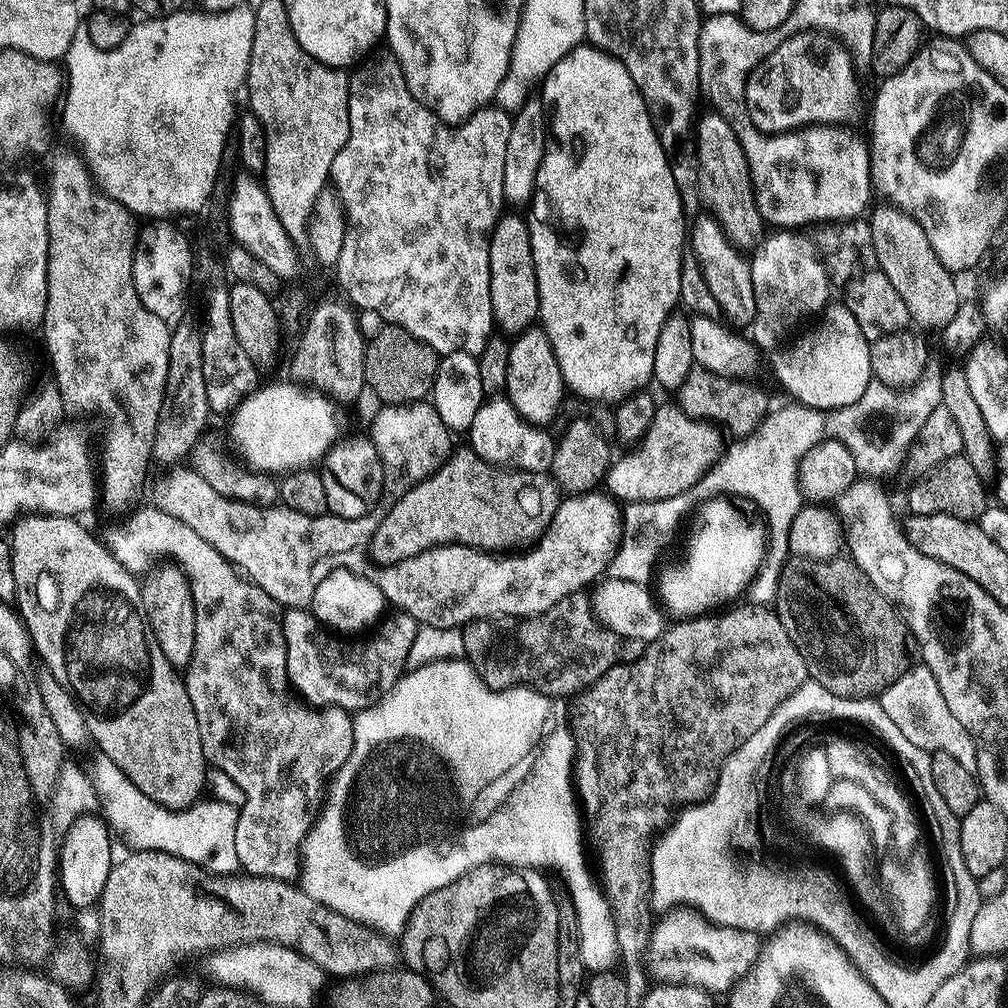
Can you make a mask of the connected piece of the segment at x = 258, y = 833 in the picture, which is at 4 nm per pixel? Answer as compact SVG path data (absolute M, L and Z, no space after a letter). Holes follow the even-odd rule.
M222 553L216 556L216 560L184 560L178 567L191 587L192 601L196 607L194 650L187 668L182 672L182 687L186 690L188 707L196 721L198 752L203 759L205 756L218 771L225 772L240 787L240 792L244 795L244 805L241 803L236 813L234 846L230 850L231 855L236 855L237 862L244 867L241 869L249 876L265 876L275 880L291 881L298 868L298 851L308 834L306 833L308 824L310 828L308 787L323 772L335 774L346 762L352 749L353 717L349 709L309 706L299 699L291 700L283 691L274 696L268 692L268 684L274 678L266 678L266 682L262 682L260 674L256 674L254 682L244 682L240 684L240 688L236 686L236 688L224 690L226 694L216 694L216 692L210 694L208 628L212 628L212 622L224 622L226 626L252 626L252 634L281 632L281 617L278 612L276 616L278 605L268 597L266 590L241 578L237 569L225 560ZM216 698L222 698L224 702L220 704L216 702Z

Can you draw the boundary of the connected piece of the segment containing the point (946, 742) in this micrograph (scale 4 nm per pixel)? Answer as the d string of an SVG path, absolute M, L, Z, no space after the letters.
M923 666L909 667L885 692L880 693L878 703L885 712L883 715L892 720L894 726L898 726L910 742L931 754L948 754L957 764L966 766L967 769L977 769L977 741L972 733L966 730L966 726L962 726L962 722L954 718L954 710L950 710L946 698L942 698L942 690L931 670Z

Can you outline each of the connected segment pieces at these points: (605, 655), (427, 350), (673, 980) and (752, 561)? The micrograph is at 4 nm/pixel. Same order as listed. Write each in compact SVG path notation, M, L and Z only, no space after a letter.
M583 595L567 596L562 598L562 602L550 606L550 610L540 612L537 616L517 619L509 624L512 625L502 629L500 636L496 633L497 625L487 620L472 620L462 628L465 638L464 656L468 663L485 684L495 686L497 689L533 688L542 696L572 698L594 682L601 680L615 664L621 663L620 637L597 622L595 614L592 613L591 599Z
M396 324L381 327L381 332L376 337L367 341L364 349L364 367L370 376L370 384L376 387L376 392L381 396L384 404L414 404L423 401L432 391L436 371L439 369L441 357L426 342L414 338L406 330Z
M677 906L655 921L650 941L650 976L662 984L689 984L713 994L727 993L760 957L759 935L713 924L696 908Z
M732 498L703 501L691 517L693 520L688 528L688 541L684 544L684 557L669 568L659 569L659 603L669 613L672 611L676 618L695 618L739 601L736 599L759 574L764 555L768 552L770 532L763 519L748 517L736 504L739 503Z

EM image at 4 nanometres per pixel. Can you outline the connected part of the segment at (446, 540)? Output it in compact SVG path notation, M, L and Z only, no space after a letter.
M471 446L457 447L445 464L421 484L415 484L406 494L393 499L392 509L379 517L370 541L372 556L380 564L403 565L411 556L435 548L437 544L467 544L481 552L508 554L513 550L528 550L545 539L552 525L562 493L551 475L542 472L518 472L487 464Z

